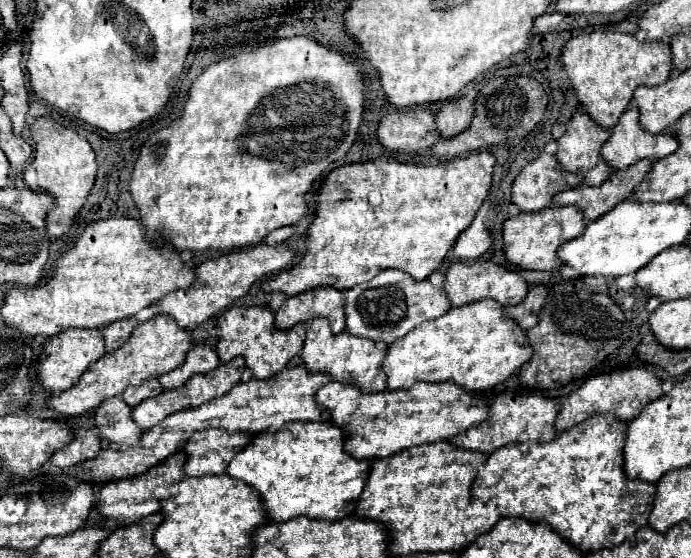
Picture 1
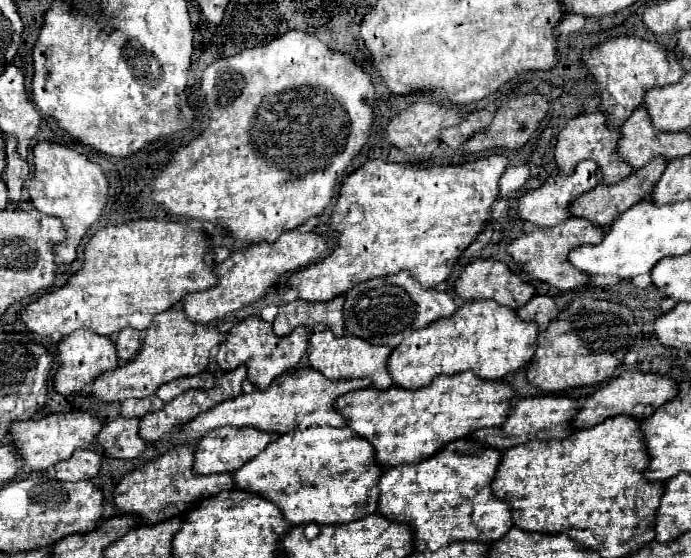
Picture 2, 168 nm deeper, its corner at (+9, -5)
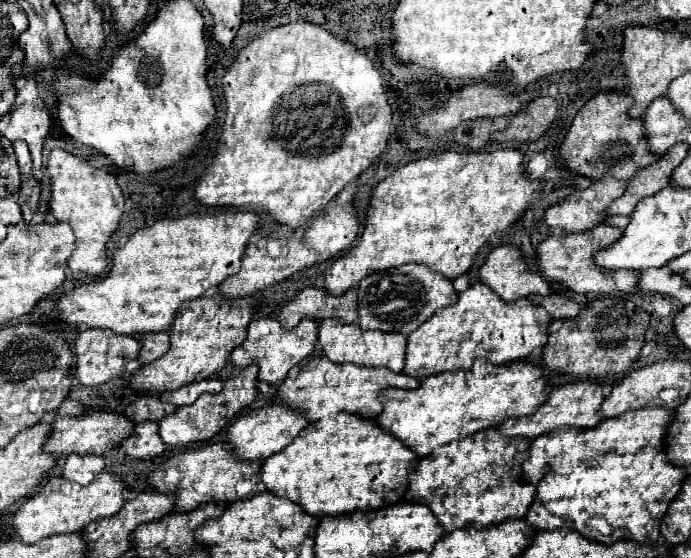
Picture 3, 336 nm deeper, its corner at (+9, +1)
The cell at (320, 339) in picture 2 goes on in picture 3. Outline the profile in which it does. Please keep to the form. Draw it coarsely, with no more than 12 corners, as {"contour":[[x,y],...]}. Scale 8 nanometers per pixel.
{"contour":[[320,321],[334,363],[404,369],[406,335]]}

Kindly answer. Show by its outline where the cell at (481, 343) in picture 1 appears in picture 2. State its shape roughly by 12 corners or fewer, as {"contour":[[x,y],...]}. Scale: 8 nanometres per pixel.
{"contour":[[468,301],[388,357],[392,385],[440,373],[498,381],[536,353],[538,327]]}

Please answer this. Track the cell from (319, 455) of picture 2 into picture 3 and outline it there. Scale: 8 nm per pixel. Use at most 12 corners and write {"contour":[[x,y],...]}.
{"contour":[[376,419],[310,423],[260,479],[312,517],[400,503],[420,457]]}

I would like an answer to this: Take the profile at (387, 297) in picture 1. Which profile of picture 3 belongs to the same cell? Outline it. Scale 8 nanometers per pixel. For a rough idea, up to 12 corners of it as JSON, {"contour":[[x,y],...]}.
{"contour":[[420,263],[358,285],[362,329],[410,335],[458,299]]}

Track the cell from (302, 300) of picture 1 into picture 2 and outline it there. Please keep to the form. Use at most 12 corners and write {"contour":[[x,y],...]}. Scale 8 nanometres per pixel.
{"contour":[[344,297],[328,303],[302,299],[280,307],[272,327],[288,335],[294,327],[324,323],[344,335]]}

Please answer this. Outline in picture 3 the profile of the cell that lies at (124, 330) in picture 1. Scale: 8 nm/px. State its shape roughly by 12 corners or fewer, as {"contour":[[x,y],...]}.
{"contour":[[148,333],[137,358],[142,365],[162,357],[170,347],[168,333]]}

